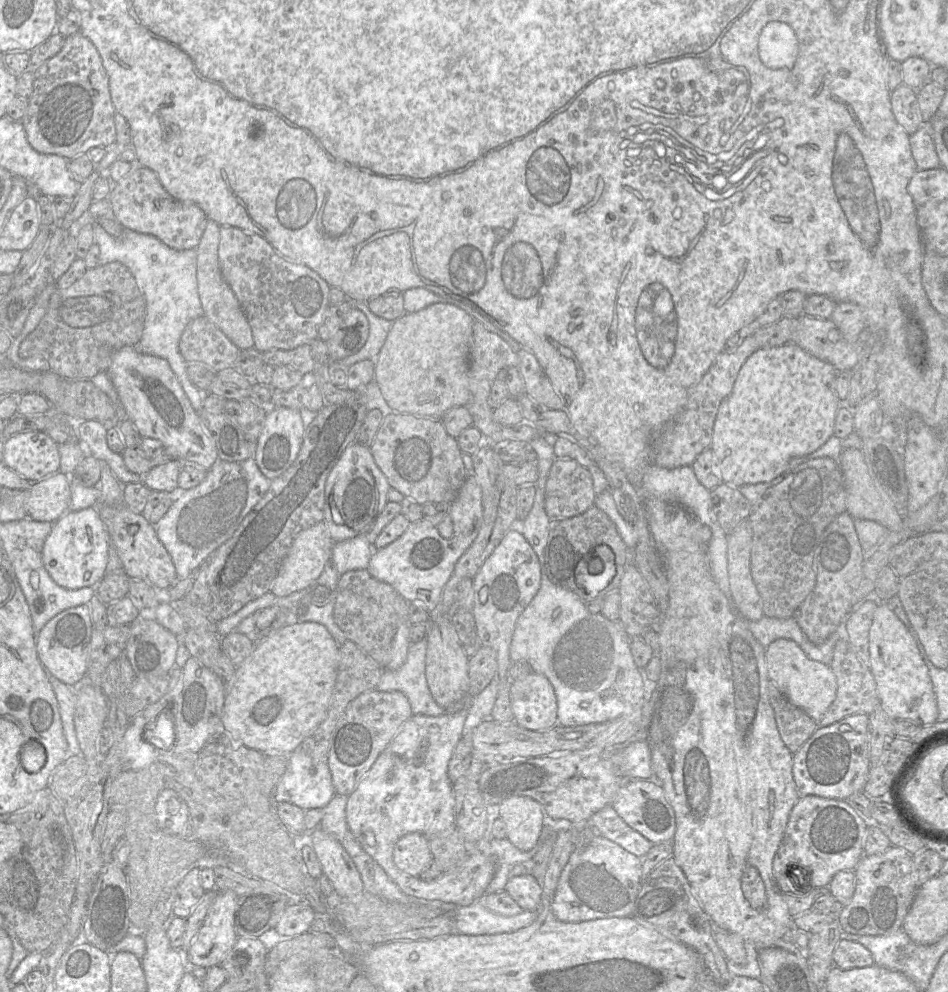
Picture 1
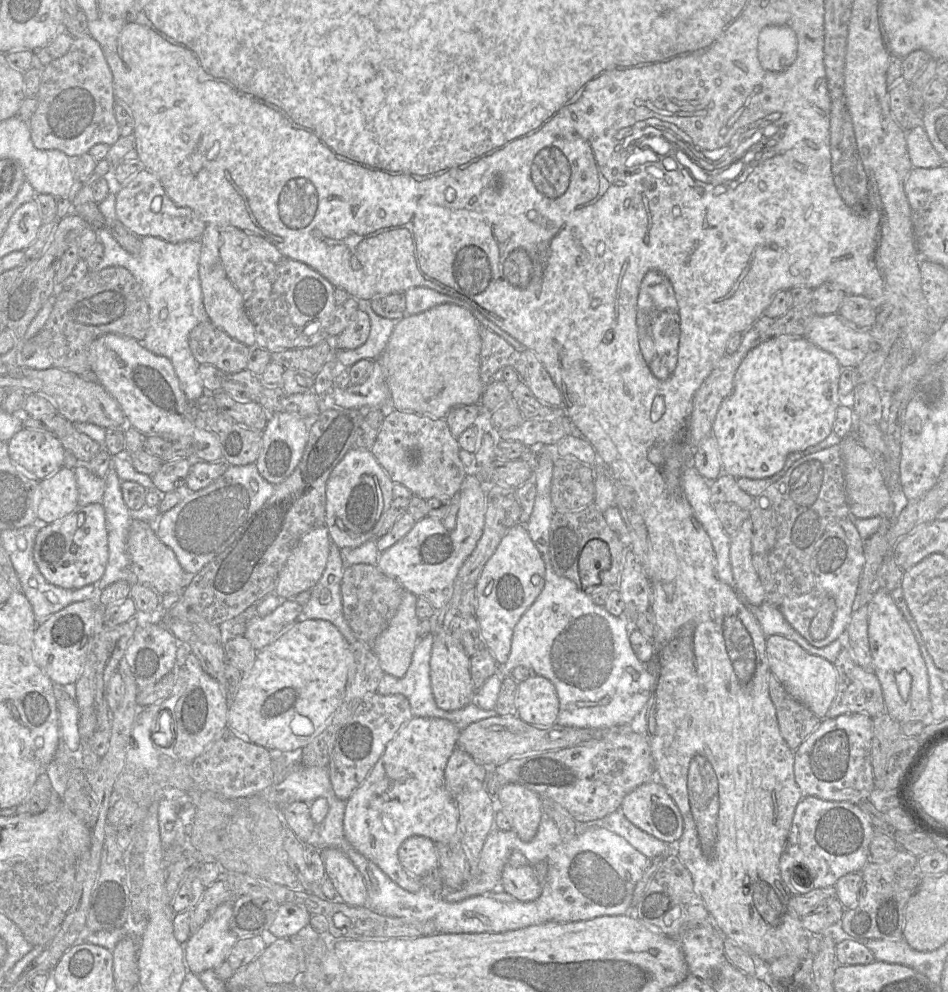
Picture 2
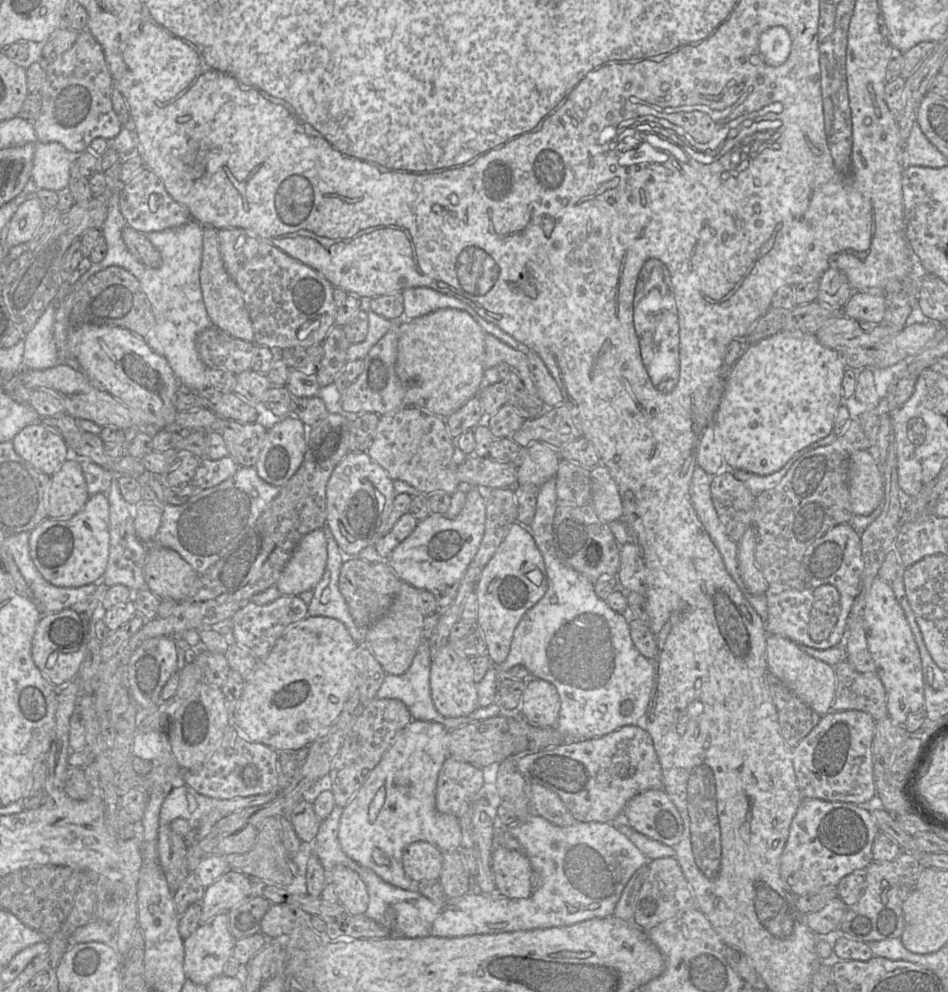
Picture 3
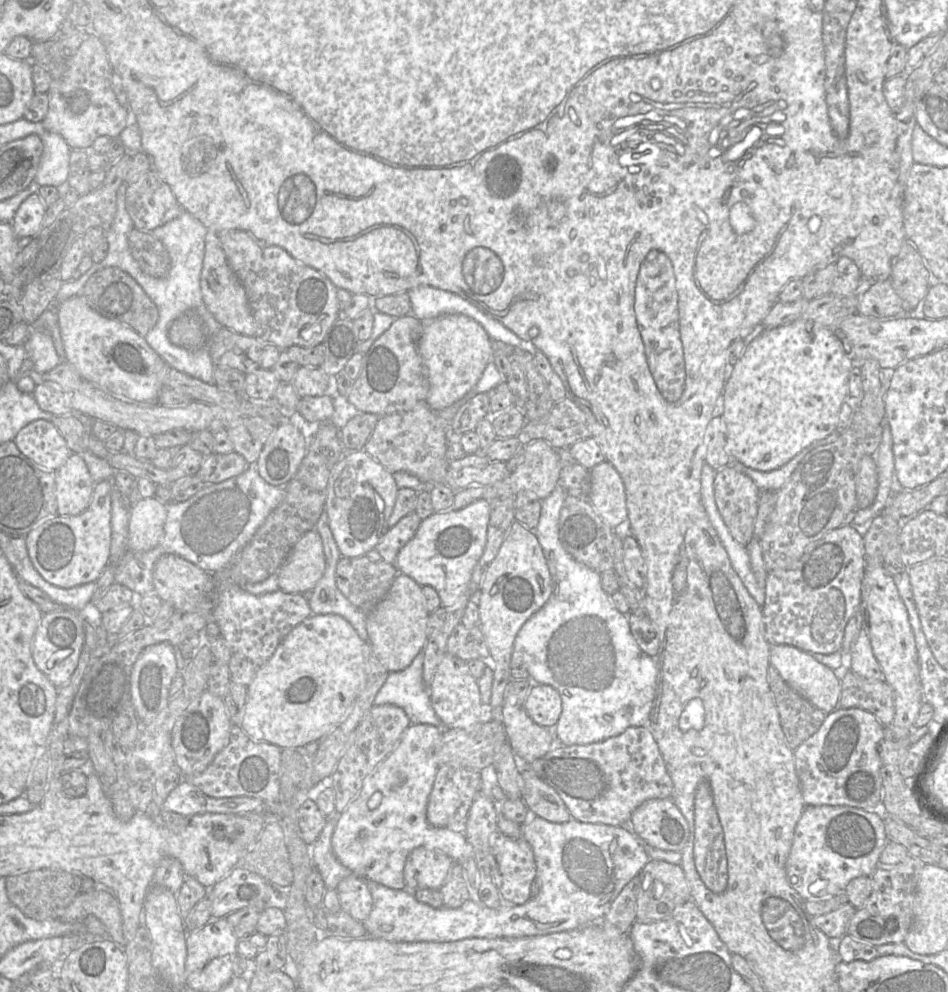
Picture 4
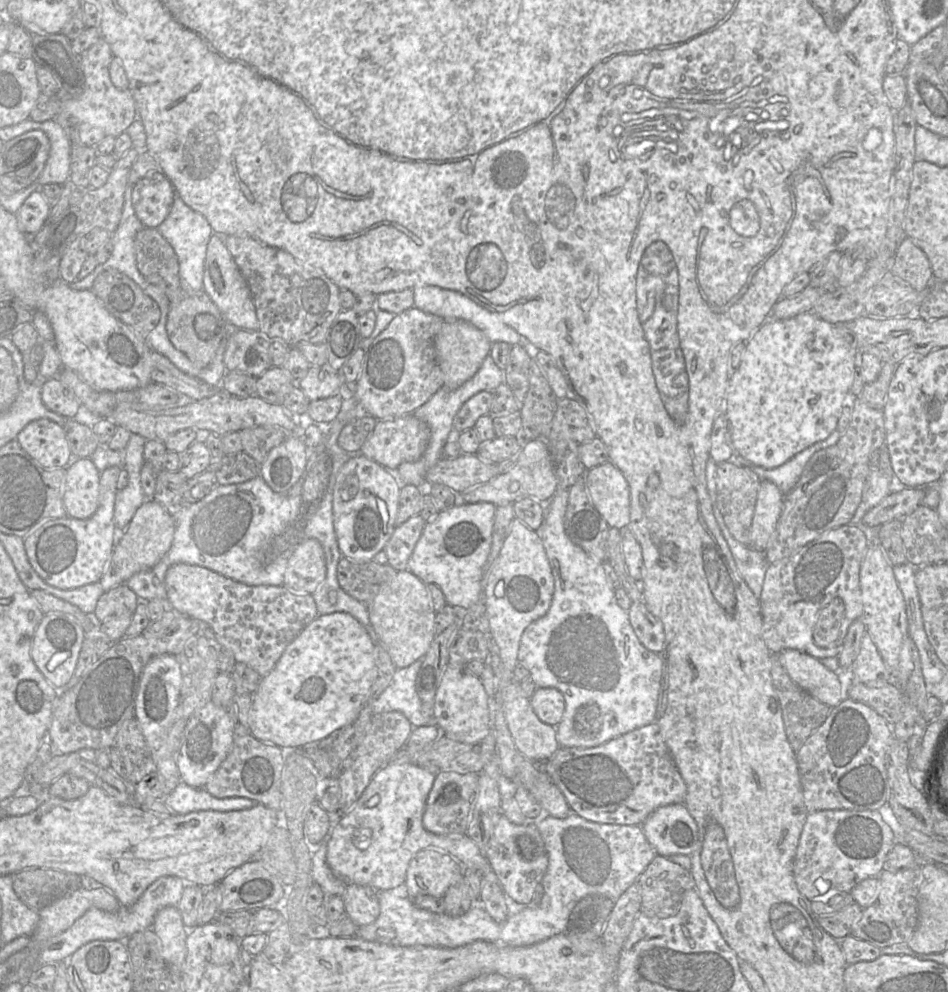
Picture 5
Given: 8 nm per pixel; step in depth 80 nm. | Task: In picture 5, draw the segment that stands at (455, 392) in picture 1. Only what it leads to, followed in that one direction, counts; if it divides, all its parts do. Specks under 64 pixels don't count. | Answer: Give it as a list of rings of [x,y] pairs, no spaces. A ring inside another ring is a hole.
[[[445,320],[435,338],[438,363],[444,374],[444,386],[456,389],[478,371],[484,359],[490,354],[492,343],[473,324],[463,320]]]

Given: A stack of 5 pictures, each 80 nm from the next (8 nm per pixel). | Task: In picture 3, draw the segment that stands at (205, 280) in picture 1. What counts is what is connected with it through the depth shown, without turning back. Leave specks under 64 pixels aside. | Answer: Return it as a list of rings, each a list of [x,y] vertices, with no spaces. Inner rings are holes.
[[[203,226],[203,254],[200,269],[200,286],[207,313],[213,325],[220,327],[229,335],[254,342],[254,329],[246,308],[243,293],[227,272],[220,253],[218,230]]]

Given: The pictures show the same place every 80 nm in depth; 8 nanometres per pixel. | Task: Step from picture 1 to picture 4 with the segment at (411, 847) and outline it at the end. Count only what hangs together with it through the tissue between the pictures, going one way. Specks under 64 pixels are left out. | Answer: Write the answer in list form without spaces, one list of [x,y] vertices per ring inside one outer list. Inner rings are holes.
[[[426,847],[413,849],[406,859],[404,879],[406,889],[440,889],[454,861],[444,853]]]

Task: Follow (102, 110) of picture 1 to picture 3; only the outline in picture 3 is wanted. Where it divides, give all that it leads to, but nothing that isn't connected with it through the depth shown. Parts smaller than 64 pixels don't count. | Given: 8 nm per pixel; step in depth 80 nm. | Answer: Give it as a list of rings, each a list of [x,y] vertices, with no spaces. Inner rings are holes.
[[[90,31],[78,33],[74,45],[46,65],[46,78],[39,91],[42,108],[34,121],[35,134],[40,142],[58,142],[74,158],[89,151],[93,139],[102,137],[111,141],[123,128],[112,107],[113,78],[104,50]]]

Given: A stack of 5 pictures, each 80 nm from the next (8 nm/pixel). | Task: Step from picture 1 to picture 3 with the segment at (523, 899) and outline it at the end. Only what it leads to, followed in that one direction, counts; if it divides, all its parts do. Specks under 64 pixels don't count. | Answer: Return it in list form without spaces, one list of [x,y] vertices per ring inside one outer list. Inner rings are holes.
[[[497,844],[492,852],[492,870],[497,892],[508,899],[526,899],[532,894],[534,870],[523,852]]]

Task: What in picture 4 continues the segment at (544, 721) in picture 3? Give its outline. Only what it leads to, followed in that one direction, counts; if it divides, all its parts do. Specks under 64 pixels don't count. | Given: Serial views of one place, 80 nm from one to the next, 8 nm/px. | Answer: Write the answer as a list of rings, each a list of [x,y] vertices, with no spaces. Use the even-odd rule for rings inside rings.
[[[534,684],[523,708],[536,724],[553,730],[562,712],[562,700],[552,686]]]

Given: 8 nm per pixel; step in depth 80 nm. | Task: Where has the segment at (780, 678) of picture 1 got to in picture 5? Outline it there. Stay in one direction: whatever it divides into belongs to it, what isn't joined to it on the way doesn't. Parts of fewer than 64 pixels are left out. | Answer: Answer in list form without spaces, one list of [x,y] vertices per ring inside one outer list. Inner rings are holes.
[[[793,649],[777,655],[791,680],[820,702],[833,708],[848,698],[842,692],[838,676],[820,660]]]

